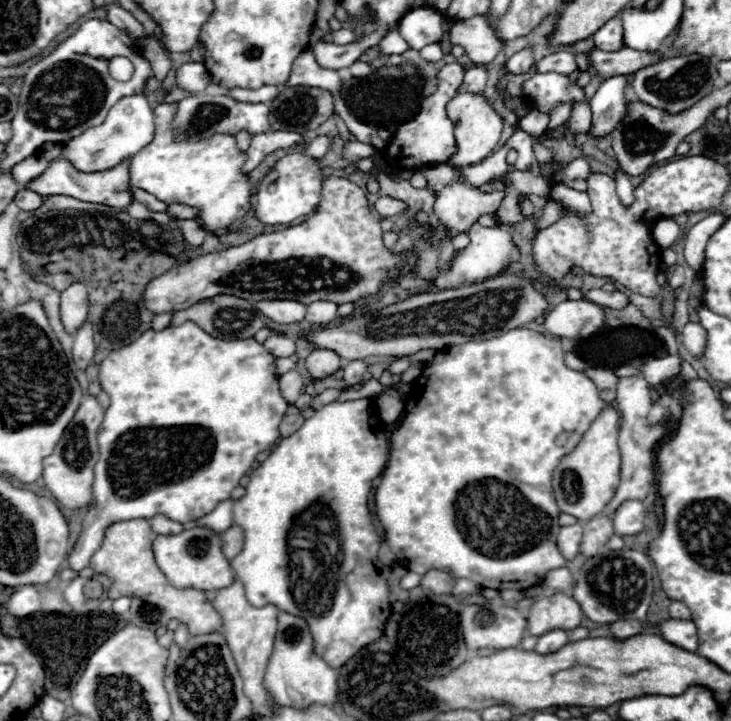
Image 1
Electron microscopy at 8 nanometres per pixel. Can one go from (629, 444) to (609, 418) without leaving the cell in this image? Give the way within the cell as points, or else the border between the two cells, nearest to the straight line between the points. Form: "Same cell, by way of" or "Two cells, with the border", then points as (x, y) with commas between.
Two cells, with the border (604, 512), (618, 489), (621, 470), (621, 454), (618, 446), (621, 414), (614, 404)

